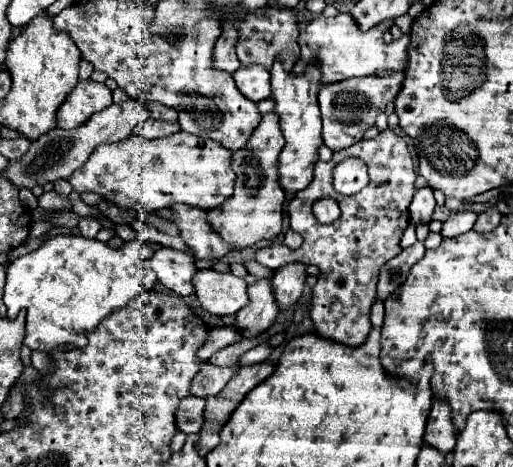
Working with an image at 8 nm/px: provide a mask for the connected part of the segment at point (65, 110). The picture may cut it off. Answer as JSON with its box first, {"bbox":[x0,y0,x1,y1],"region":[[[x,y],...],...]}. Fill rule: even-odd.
{"bbox":[58,81,112,129],"region":[[[80,81],[58,109],[58,127],[76,129],[84,125],[94,113],[112,105],[112,91],[104,83]]]}

